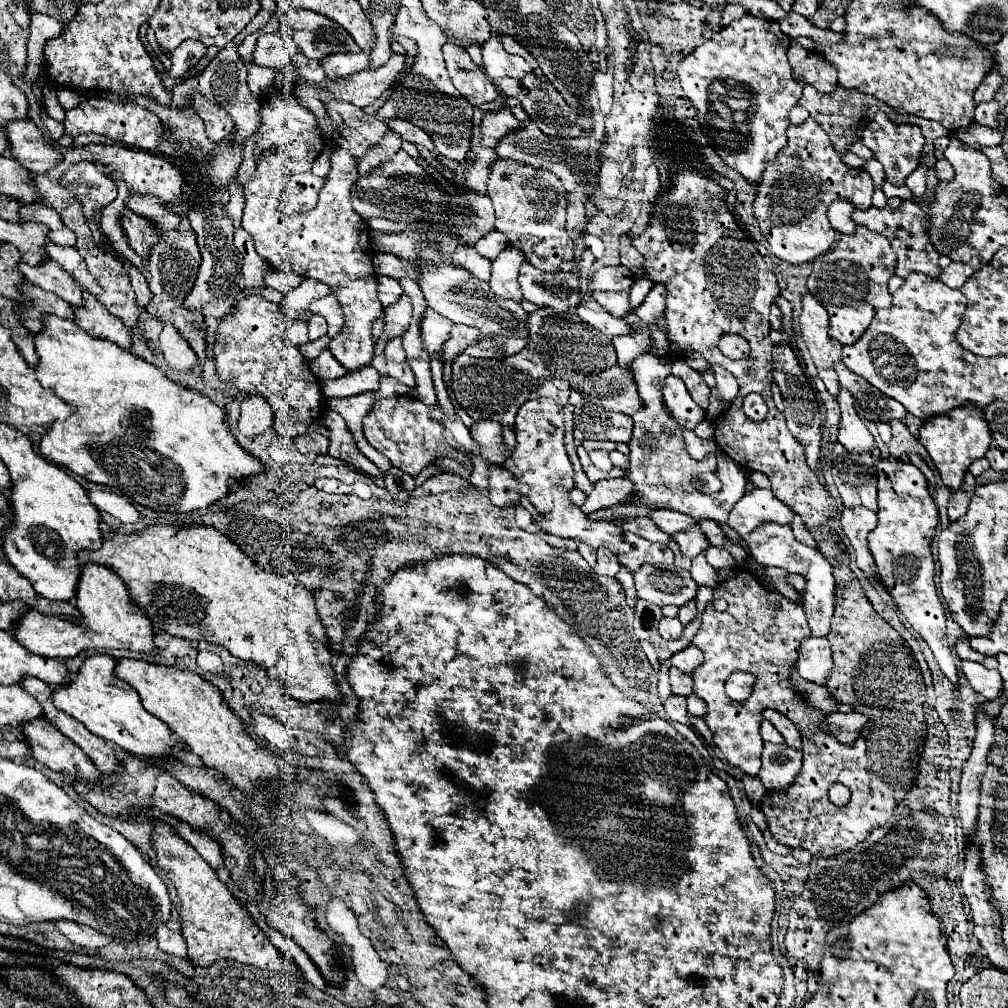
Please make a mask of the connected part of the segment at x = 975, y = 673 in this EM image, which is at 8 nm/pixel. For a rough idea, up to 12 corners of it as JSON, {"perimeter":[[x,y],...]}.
{"perimeter":[[963,660],[961,672],[985,700],[999,696],[999,672]]}

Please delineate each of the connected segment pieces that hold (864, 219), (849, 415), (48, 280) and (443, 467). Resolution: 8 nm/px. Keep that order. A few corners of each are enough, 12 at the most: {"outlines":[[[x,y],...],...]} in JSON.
{"outlines":[[[891,198],[855,210],[853,222],[881,232],[897,254],[895,274],[937,278],[939,252],[919,204]],[[839,388],[837,440],[849,452],[871,452],[875,440]],[[57,262],[19,264],[27,282],[83,306],[79,286]],[[451,458],[427,466],[415,478],[415,487],[443,471],[455,473],[465,480],[471,475]]]}

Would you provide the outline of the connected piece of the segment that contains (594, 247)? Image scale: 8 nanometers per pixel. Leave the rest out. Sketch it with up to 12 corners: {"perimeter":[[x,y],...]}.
{"perimeter":[[591,234],[583,236],[583,243],[596,258],[604,255],[604,243]]}

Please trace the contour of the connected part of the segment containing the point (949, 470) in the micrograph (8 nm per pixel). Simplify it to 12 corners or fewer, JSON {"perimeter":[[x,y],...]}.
{"perimeter":[[975,408],[925,420],[925,446],[943,486],[957,490],[991,434]]}

